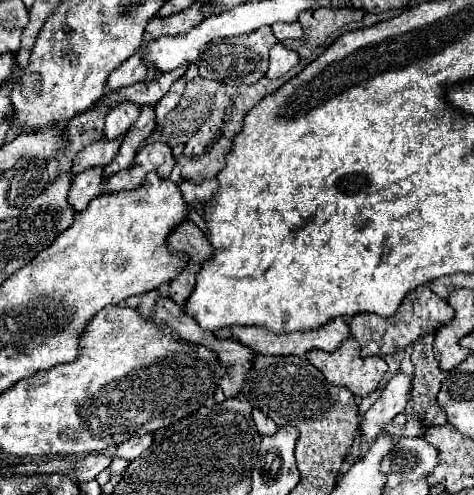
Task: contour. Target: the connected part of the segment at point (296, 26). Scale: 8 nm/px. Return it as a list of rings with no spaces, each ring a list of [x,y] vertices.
[[[274,23],[272,25],[272,31],[276,35],[278,41],[284,41],[284,39],[300,39],[304,33],[302,33],[302,27],[300,23]]]

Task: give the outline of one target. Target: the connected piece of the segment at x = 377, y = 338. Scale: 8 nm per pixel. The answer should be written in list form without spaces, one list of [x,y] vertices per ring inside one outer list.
[[[420,285],[404,297],[396,315],[392,315],[392,317],[380,317],[380,315],[374,315],[374,313],[354,315],[352,321],[350,321],[350,331],[352,331],[352,337],[360,343],[362,355],[382,357],[382,355],[394,353],[398,347],[406,347],[410,343],[414,343],[424,333],[434,333],[440,325],[448,323],[452,317],[454,317],[454,311],[446,303],[446,299],[440,299],[426,285]]]

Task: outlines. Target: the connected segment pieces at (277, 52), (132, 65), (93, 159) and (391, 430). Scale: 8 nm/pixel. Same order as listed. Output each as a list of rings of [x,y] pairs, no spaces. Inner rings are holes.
[[[276,43],[270,51],[270,59],[268,59],[268,71],[266,71],[266,79],[278,79],[284,73],[288,73],[292,67],[296,67],[300,63],[300,57],[292,51],[286,49],[282,43]]]
[[[136,51],[130,59],[126,59],[116,71],[112,71],[112,75],[108,77],[108,83],[106,87],[116,91],[116,89],[122,89],[122,87],[128,87],[128,85],[134,85],[136,81],[144,81],[146,77],[146,67],[142,63],[142,53]]]
[[[96,141],[88,147],[84,147],[76,159],[74,159],[74,165],[72,165],[72,173],[80,173],[80,171],[86,171],[90,167],[106,167],[108,163],[112,163],[112,159],[116,157],[118,153],[118,147],[120,147],[120,141]]]
[[[400,413],[400,415],[396,415],[396,417],[394,417],[386,427],[384,427],[384,431],[388,431],[388,435],[390,435],[390,437],[398,439],[398,437],[402,437],[404,425],[406,425],[406,415],[404,415],[404,413]]]

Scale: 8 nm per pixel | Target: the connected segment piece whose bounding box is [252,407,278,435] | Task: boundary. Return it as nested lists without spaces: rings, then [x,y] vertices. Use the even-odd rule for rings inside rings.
[[[258,407],[252,409],[252,419],[254,419],[254,423],[256,423],[256,427],[258,427],[258,431],[260,431],[262,435],[272,435],[272,433],[278,429],[276,423],[274,423],[268,415],[264,415]]]

